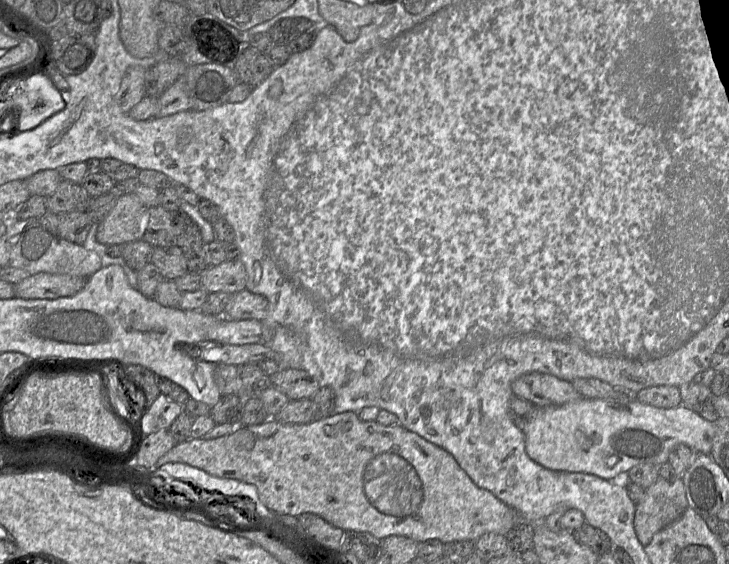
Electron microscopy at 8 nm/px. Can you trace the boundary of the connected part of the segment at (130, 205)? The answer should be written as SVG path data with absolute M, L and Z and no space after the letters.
M135 193L119 197L106 217L99 221L97 241L111 245L142 239L148 224L148 209Z

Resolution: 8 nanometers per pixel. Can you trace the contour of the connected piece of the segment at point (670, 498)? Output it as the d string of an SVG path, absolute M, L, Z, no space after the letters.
M659 477L645 489L644 496L636 507L634 529L640 543L646 547L657 532L676 521L687 508L688 501L682 478L666 480Z

